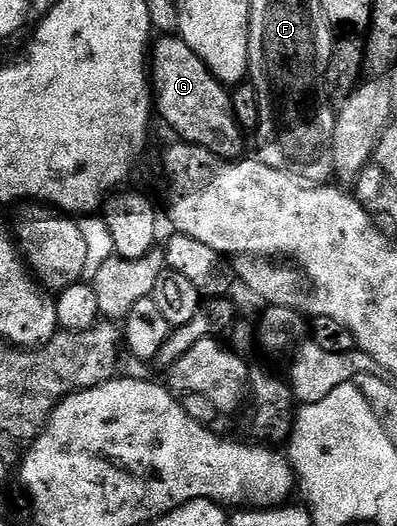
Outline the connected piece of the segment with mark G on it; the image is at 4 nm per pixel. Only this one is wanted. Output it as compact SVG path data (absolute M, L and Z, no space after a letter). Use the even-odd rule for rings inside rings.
M162 36L158 39L153 43L152 57L148 62L148 69L152 75L152 93L156 99L157 117L163 118L182 137L179 139L185 145L199 146L212 152L217 158L223 158L229 162L241 159L247 153L247 135L237 122L231 91L204 64L204 60L200 60L200 56L196 56L196 52L188 48L188 44L181 36Z

